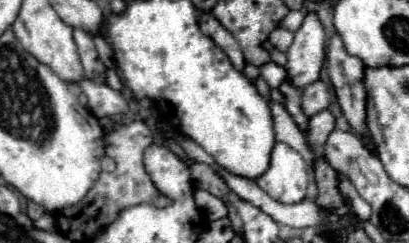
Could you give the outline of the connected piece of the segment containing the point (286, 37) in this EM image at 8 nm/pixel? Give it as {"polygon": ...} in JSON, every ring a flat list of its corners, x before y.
{"polygon":[[275,28,271,34,269,34,269,42,275,46,275,48,279,48,279,50,287,50,289,46,291,46,291,42,293,42,293,32,289,32,289,30,285,30,285,28]]}

